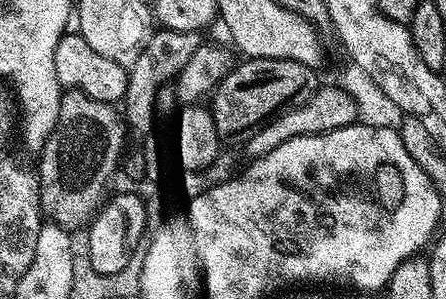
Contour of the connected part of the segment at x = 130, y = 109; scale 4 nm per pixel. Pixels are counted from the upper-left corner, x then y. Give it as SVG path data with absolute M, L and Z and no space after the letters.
M165 28L159 29L150 37L144 52L136 56L136 64L129 67L128 88L124 99L125 129L132 135L146 134L154 126L154 97L161 92L162 86L169 87L184 68L192 54L204 42L201 33L192 31L174 31Z

